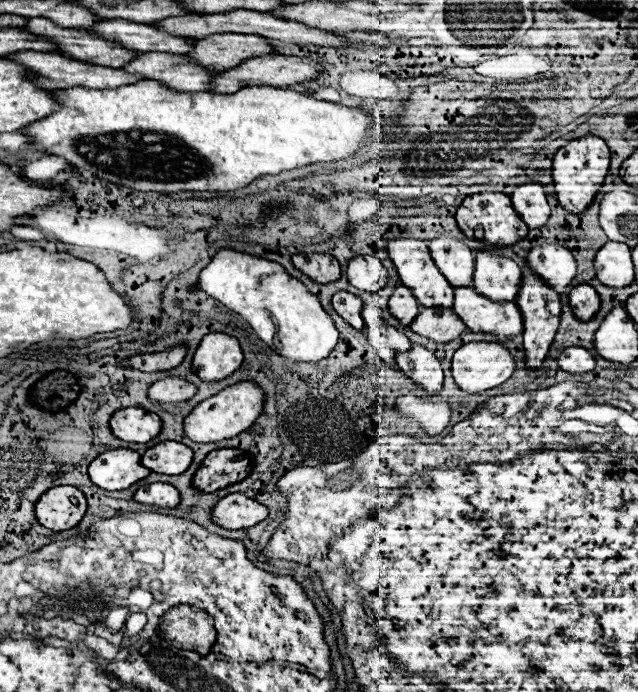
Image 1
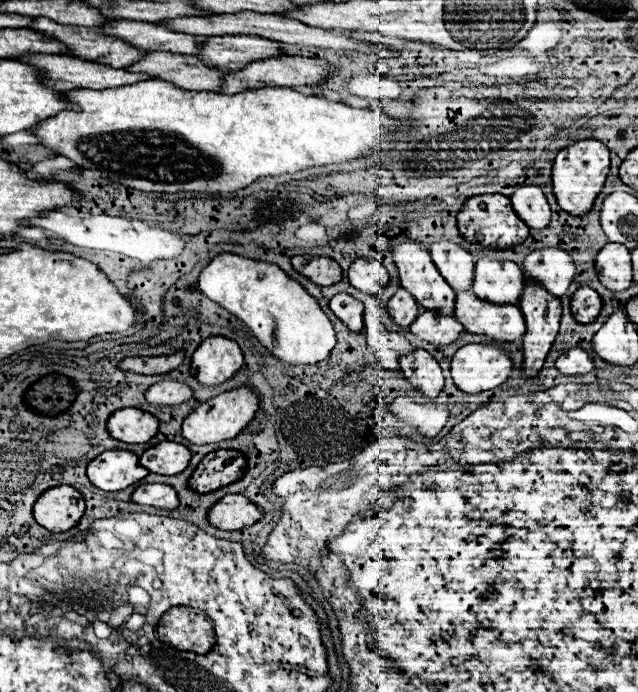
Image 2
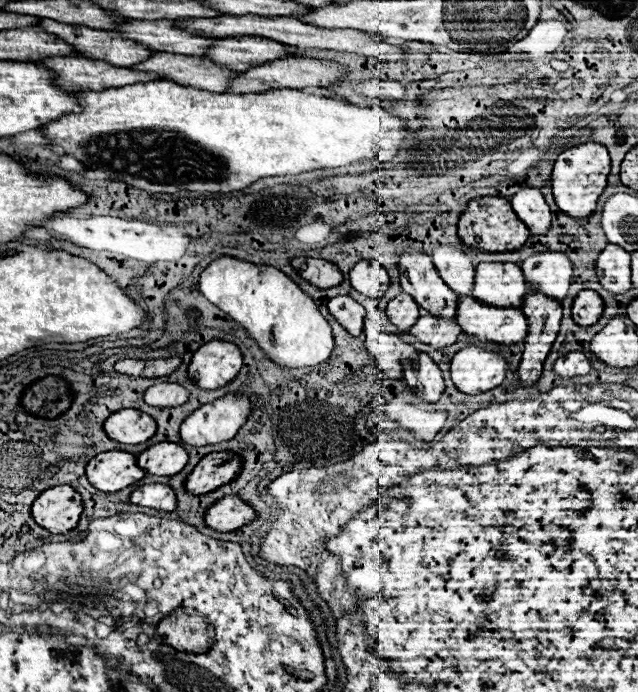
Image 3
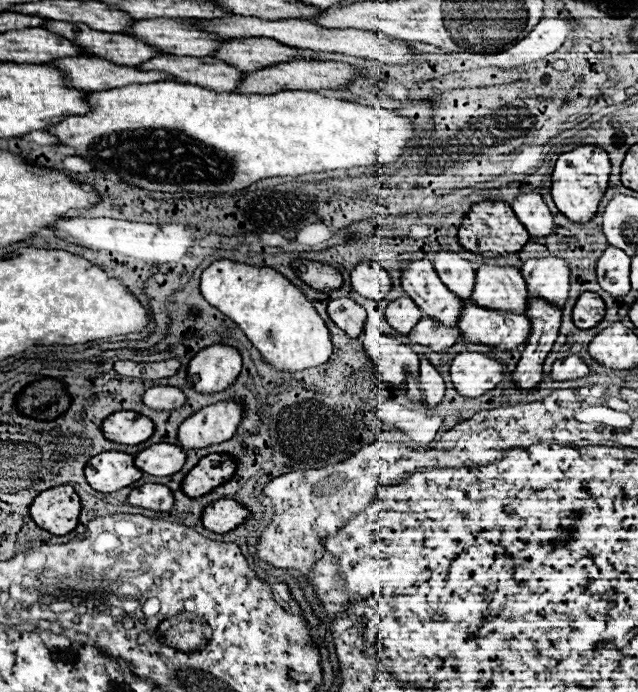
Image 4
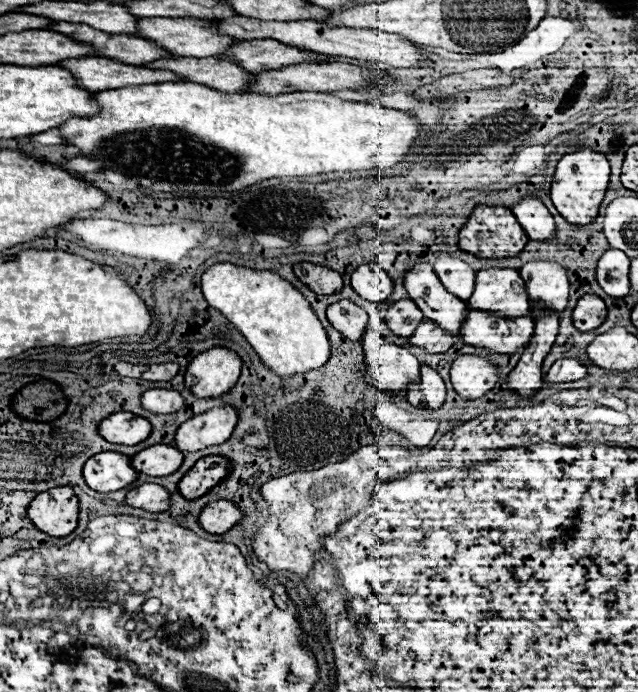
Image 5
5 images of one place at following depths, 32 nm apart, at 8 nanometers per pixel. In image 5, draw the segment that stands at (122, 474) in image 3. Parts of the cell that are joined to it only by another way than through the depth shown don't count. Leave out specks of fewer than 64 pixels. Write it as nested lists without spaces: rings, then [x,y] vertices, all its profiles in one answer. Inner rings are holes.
[[[100,452],[84,464],[86,484],[96,492],[116,492],[138,480],[130,456],[120,452]]]

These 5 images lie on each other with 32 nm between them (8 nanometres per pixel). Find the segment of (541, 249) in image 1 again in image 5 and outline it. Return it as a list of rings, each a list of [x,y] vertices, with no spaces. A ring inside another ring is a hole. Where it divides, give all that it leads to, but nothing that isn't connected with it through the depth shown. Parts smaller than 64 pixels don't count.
[[[530,260],[520,268],[526,292],[532,302],[562,312],[568,302],[568,274],[556,260]]]

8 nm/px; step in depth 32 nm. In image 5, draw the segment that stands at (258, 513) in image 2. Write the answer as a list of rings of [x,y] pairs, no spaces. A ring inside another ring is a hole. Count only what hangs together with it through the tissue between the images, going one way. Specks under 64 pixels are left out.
[[[218,500],[208,504],[200,514],[200,524],[210,534],[224,534],[242,520],[244,512],[230,500]]]

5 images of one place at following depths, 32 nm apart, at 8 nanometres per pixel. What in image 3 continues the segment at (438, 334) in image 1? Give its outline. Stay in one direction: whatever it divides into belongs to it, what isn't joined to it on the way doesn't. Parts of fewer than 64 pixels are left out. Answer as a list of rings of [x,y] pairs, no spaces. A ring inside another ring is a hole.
[[[424,314],[416,320],[416,324],[410,328],[410,334],[414,334],[420,342],[432,344],[434,348],[444,348],[456,342],[462,328],[456,324],[456,320],[444,320],[432,314]]]

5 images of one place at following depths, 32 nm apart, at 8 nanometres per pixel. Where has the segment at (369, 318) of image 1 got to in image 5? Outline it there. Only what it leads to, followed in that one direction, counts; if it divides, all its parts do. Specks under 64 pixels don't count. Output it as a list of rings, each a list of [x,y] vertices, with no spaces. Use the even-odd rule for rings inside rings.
[[[374,328],[364,332],[364,358],[366,358],[366,380],[392,396],[404,396],[408,384],[420,376],[420,362],[408,348],[388,342]]]

